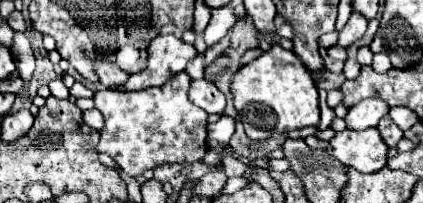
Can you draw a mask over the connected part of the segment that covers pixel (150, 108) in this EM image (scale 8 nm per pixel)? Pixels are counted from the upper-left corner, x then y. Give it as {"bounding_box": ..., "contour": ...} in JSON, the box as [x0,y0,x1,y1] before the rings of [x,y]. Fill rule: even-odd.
{"bounding_box":[95,73,207,177],"contour":[[[177,73],[161,87],[149,87],[137,93],[97,91],[95,107],[103,113],[105,127],[99,131],[99,153],[111,155],[117,165],[131,177],[141,175],[161,163],[195,163],[201,161],[207,145],[207,113],[189,101],[189,75]]]}

